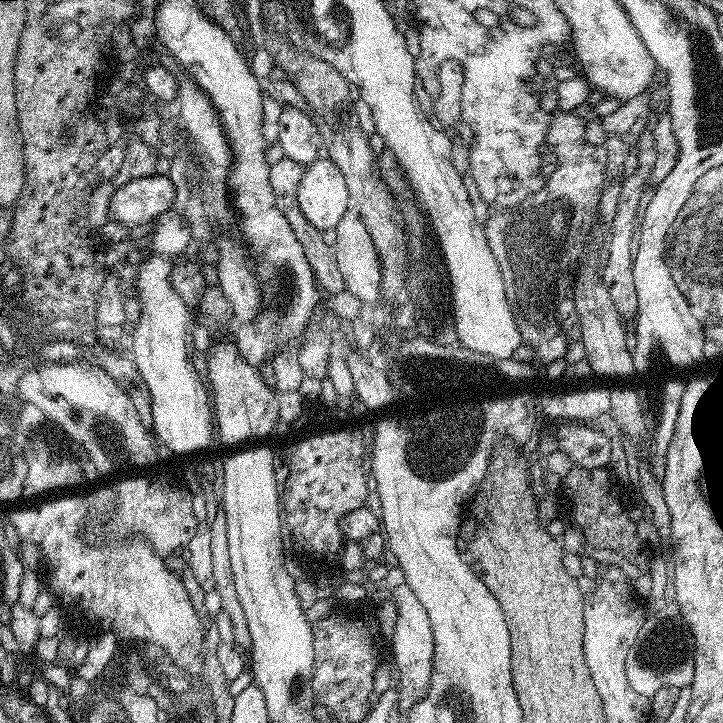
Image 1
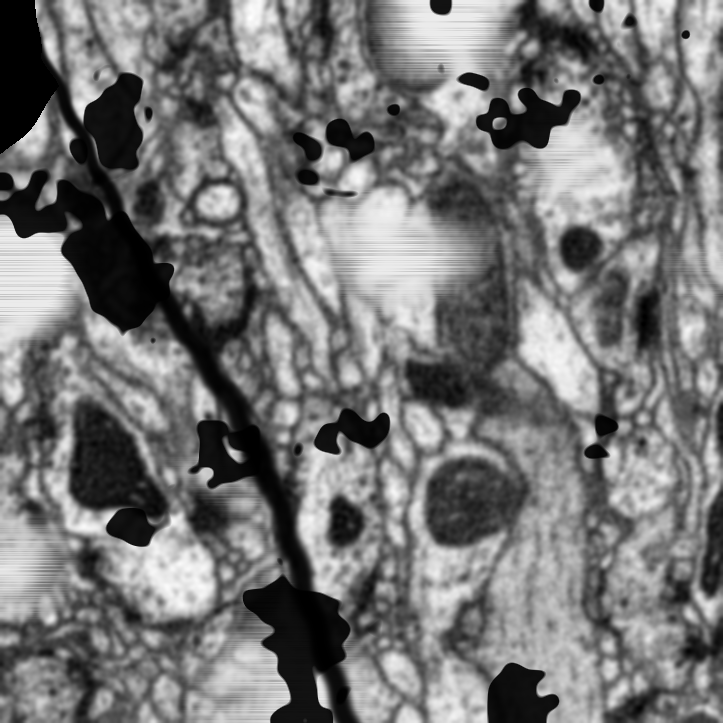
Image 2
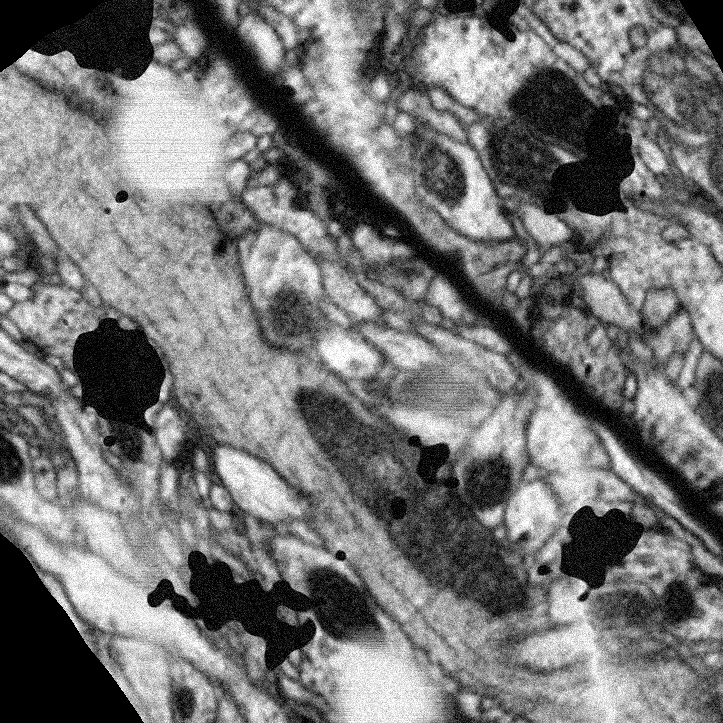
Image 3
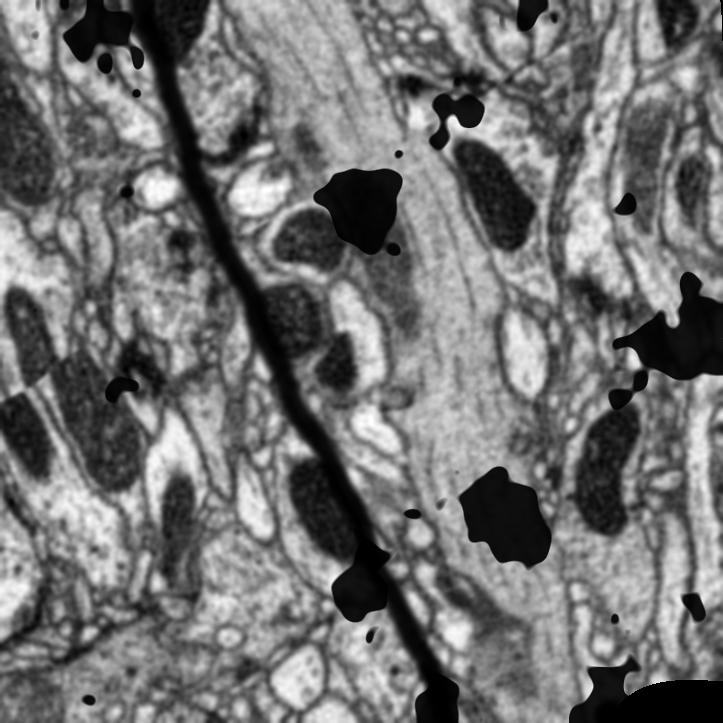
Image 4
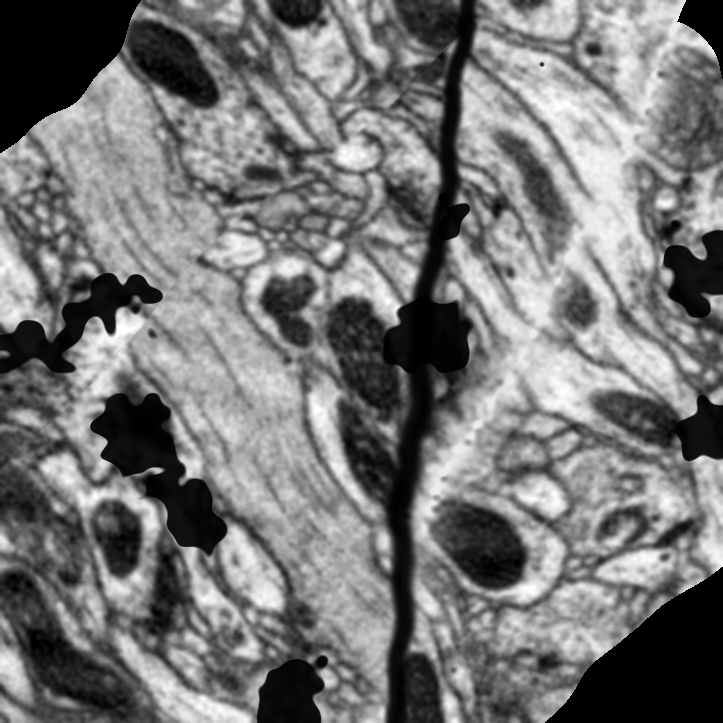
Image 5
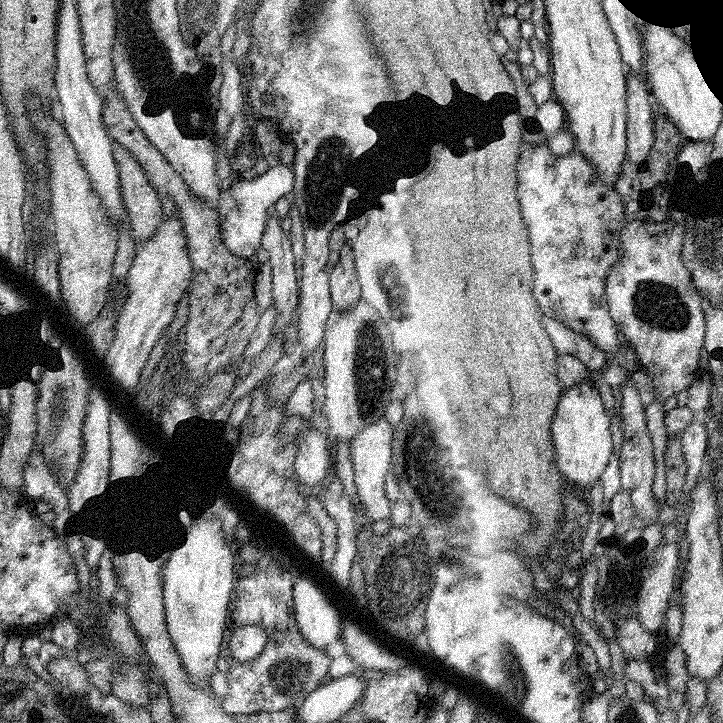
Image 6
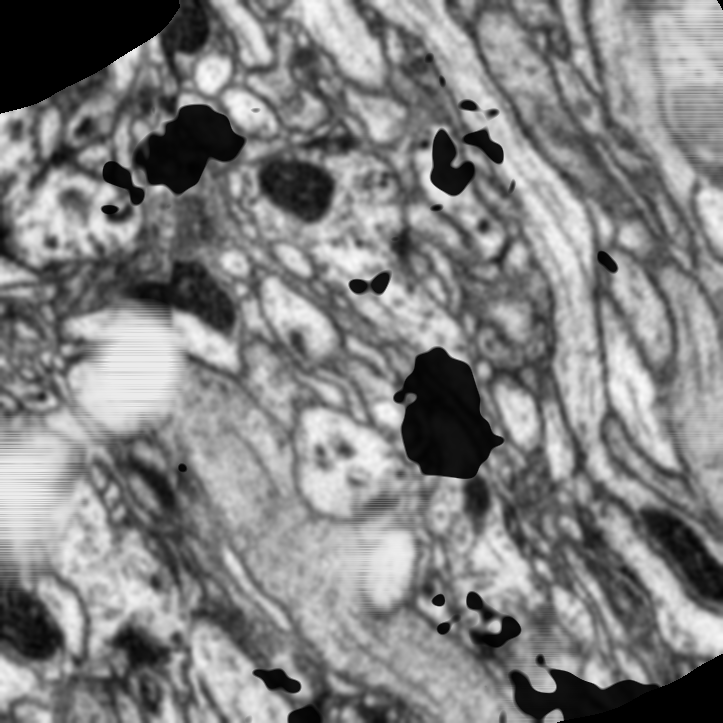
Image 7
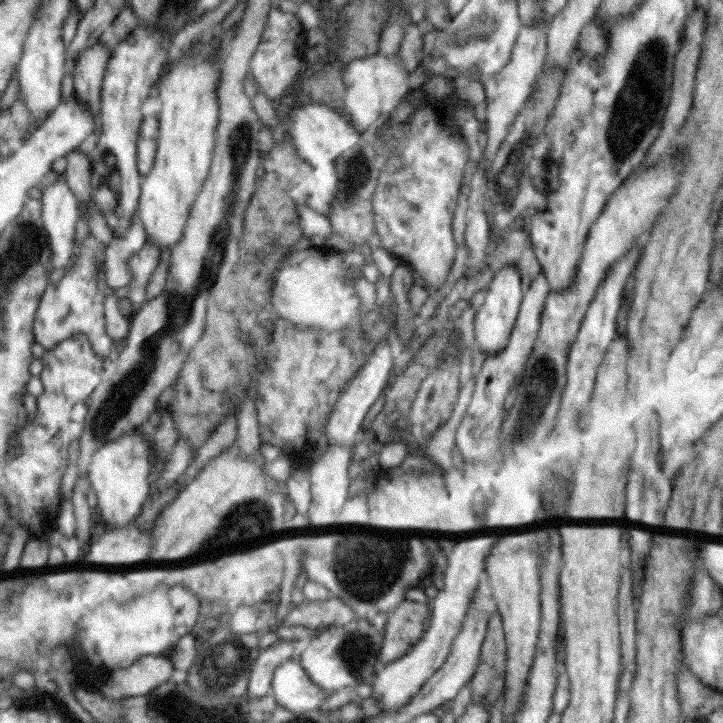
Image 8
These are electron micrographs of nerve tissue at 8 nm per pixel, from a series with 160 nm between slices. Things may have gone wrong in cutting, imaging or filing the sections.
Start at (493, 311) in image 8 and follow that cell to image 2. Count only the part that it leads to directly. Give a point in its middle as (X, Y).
(216, 204)

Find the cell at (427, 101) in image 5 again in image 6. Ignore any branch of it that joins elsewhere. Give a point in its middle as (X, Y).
(143, 198)

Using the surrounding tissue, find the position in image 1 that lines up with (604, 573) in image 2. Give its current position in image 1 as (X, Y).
(563, 484)

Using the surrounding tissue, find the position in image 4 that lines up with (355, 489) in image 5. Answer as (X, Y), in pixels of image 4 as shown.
(379, 394)

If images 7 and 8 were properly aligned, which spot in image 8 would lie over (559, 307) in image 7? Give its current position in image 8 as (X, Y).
(552, 364)

